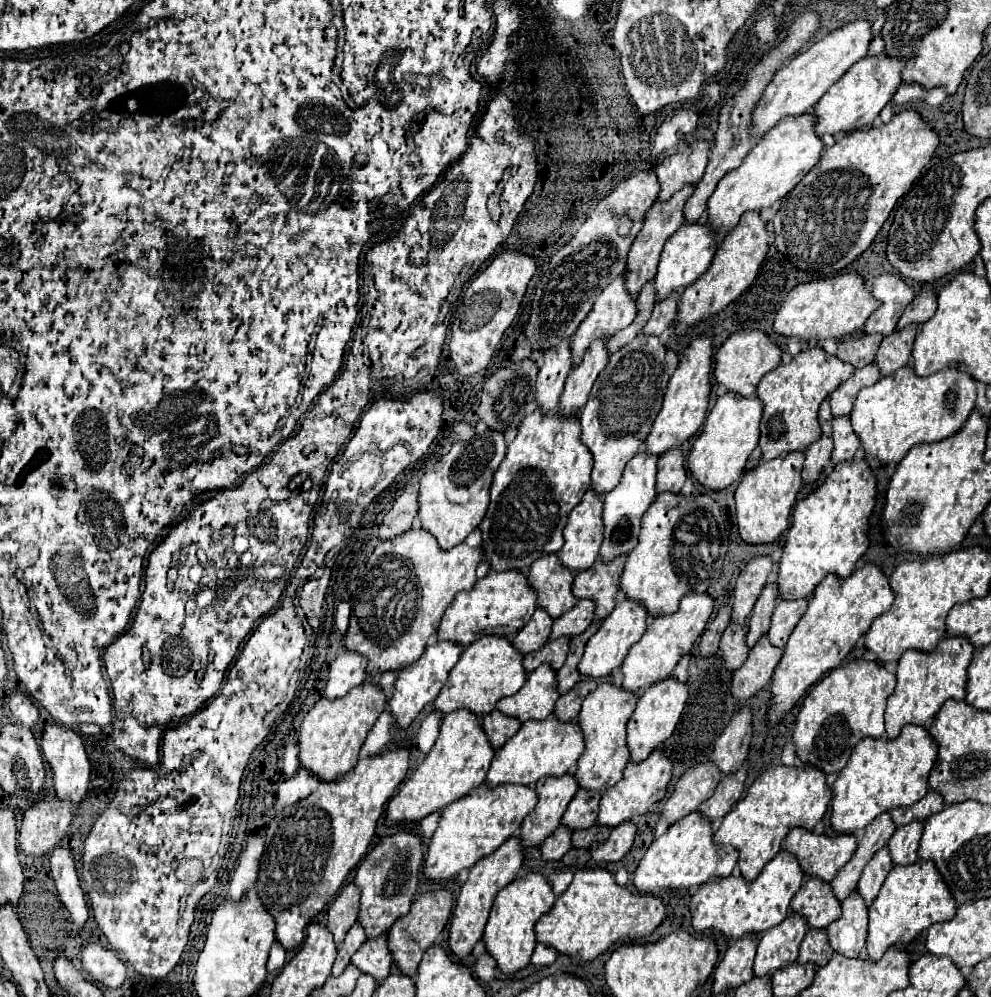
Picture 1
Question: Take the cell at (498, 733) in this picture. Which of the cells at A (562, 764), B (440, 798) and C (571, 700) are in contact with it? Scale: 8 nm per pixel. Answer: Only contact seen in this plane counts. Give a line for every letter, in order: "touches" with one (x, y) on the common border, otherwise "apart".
A: touches (508, 738)
B: touches (485, 735)
C: apart

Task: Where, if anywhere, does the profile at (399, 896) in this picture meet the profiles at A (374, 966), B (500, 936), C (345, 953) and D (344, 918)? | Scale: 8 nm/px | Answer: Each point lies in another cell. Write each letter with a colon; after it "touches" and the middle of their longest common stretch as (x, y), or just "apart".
A: touches (374, 938)
B: apart
C: touches (362, 929)
D: touches (359, 900)

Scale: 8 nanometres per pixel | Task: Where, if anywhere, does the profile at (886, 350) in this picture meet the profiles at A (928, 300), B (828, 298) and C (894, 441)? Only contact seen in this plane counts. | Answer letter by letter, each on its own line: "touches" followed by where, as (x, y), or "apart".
A: touches (906, 326)
B: apart
C: touches (895, 371)

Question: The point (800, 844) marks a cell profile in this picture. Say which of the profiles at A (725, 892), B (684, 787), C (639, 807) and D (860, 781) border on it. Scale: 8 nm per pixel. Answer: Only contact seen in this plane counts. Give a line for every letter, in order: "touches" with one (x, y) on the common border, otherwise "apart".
A: touches (796, 861)
B: apart
C: apart
D: touches (844, 834)

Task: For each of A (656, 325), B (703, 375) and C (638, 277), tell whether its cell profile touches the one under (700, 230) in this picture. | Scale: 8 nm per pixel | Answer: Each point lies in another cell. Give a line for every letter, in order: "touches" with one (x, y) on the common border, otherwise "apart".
A: touches (667, 297)
B: apart
C: touches (662, 250)

